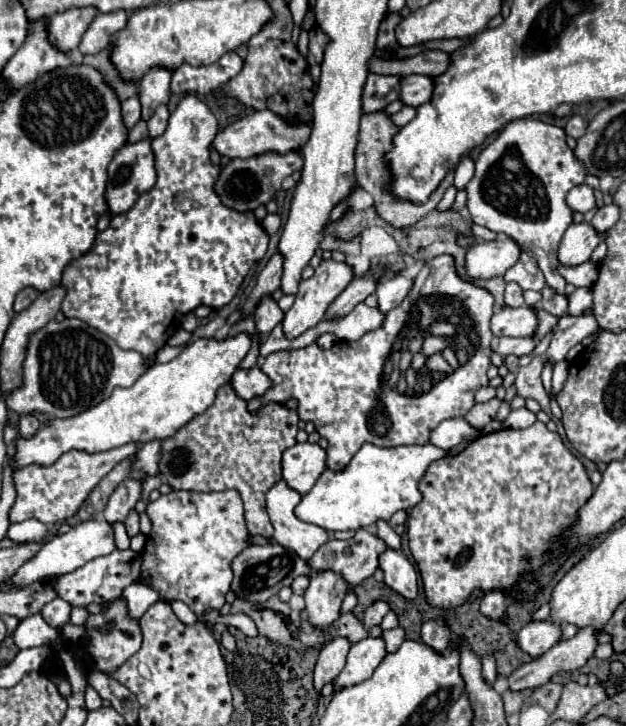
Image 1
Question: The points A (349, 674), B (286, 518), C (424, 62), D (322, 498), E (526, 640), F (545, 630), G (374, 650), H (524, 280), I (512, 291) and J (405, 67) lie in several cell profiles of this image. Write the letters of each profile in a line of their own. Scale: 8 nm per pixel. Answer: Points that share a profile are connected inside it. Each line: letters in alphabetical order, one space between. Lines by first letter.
A G
B
C J
D
E F
H
I

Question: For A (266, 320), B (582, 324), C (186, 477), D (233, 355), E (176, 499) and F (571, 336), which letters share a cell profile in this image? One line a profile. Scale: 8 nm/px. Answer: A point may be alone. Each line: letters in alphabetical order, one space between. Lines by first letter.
A
B F
C
D
E

